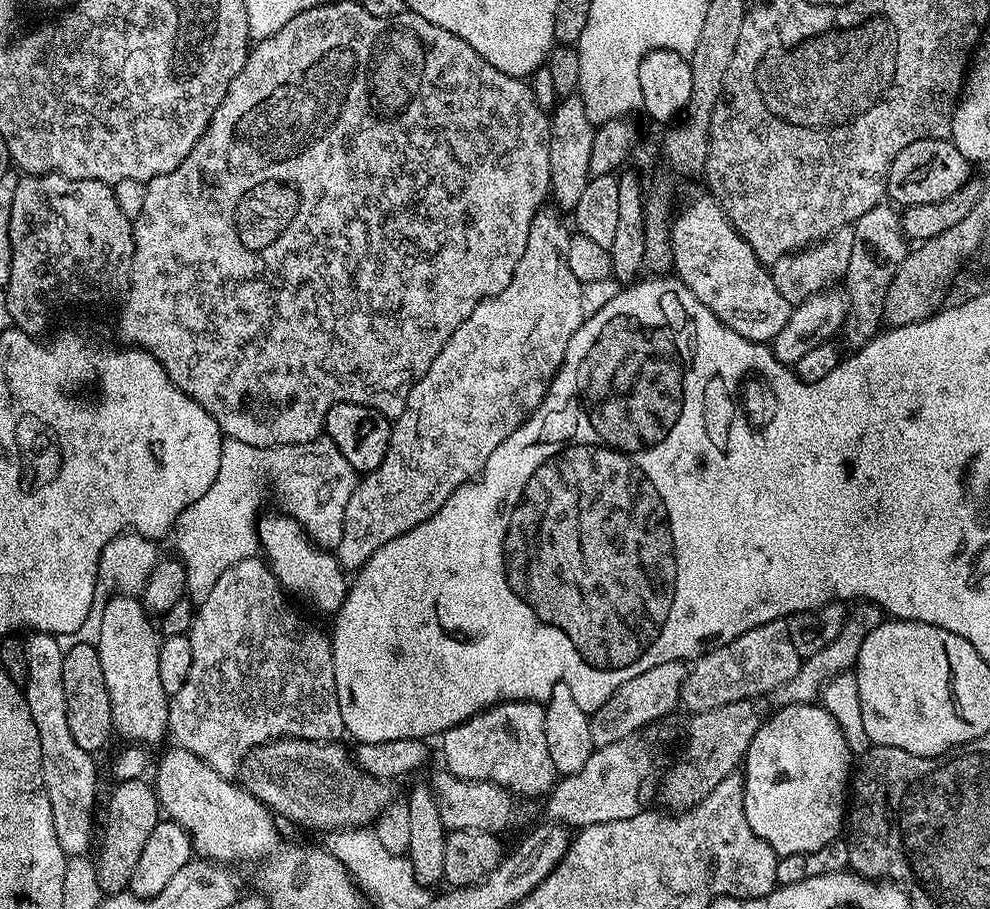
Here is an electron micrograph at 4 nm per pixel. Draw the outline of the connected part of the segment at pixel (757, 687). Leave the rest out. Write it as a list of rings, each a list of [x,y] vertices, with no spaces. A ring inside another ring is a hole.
[[[787,619],[771,620],[762,626],[754,626],[754,630],[746,630],[746,634],[736,636],[721,648],[711,648],[703,656],[696,657],[686,674],[686,682],[682,682],[680,691],[680,704],[689,708],[689,713],[709,712],[718,706],[726,706],[730,702],[750,700],[763,697],[763,692],[772,694],[783,684],[790,683],[798,674],[802,658],[798,650],[794,650],[794,642],[790,642],[790,630]]]

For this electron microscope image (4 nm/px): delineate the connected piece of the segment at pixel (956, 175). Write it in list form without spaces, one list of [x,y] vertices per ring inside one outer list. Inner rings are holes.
[[[922,138],[918,142],[910,142],[910,146],[902,149],[894,158],[894,162],[890,162],[886,185],[887,199],[896,206],[911,206],[942,202],[950,198],[954,190],[973,179],[972,164],[964,156],[967,155],[961,148],[954,146],[951,139]]]

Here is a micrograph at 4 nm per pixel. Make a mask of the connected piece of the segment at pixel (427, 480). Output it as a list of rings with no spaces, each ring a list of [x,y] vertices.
[[[545,206],[534,214],[534,222],[530,222],[530,238],[526,242],[526,250],[514,270],[514,278],[510,278],[510,286],[506,286],[506,290],[502,290],[496,296],[474,306],[470,318],[466,318],[466,322],[462,322],[462,326],[458,326],[458,330],[454,330],[454,334],[450,334],[450,342],[446,346],[442,346],[438,358],[434,358],[434,362],[430,362],[430,370],[426,370],[426,374],[422,374],[408,391],[408,396],[404,399],[402,414],[395,417],[390,434],[390,446],[386,450],[386,458],[382,458],[382,466],[378,466],[378,470],[367,473],[357,483],[346,505],[342,538],[334,549],[336,560],[345,573],[355,573],[371,558],[374,550],[386,546],[386,542],[390,542],[410,530],[414,530],[416,524],[426,522],[426,518],[433,516],[442,506],[442,502],[446,502],[446,498],[450,498],[450,494],[454,494],[454,490],[458,490],[468,481],[476,479],[486,466],[490,454],[494,454],[494,450],[498,450],[498,446],[502,446],[502,442],[506,442],[506,438],[510,438],[510,434],[514,434],[514,430],[518,430],[521,424],[525,424],[528,417],[536,411],[537,401],[532,400],[532,387],[547,390],[552,385],[556,369],[562,366],[562,358],[566,358],[566,346],[570,346],[570,338],[576,333],[576,325],[584,323],[586,319],[582,314],[582,306],[586,302],[584,296],[586,288],[585,285],[578,282],[578,278],[574,278],[574,274],[570,274],[570,266],[566,266],[566,246],[570,228],[568,229],[560,219],[562,219],[561,213],[552,206]]]

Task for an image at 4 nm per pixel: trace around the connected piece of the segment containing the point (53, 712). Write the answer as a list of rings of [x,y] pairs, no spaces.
[[[33,632],[24,640],[24,649],[26,650],[26,682],[22,685],[22,691],[26,698],[26,706],[30,706],[30,715],[34,717],[34,726],[38,726],[38,742],[42,742],[42,778],[44,779],[43,791],[50,798],[50,810],[54,818],[54,834],[58,834],[58,846],[62,846],[65,856],[72,857],[76,855],[85,855],[89,851],[87,849],[94,844],[94,836],[92,840],[92,811],[96,808],[96,764],[93,753],[82,750],[82,746],[78,746],[78,742],[74,742],[74,738],[70,735],[70,722],[66,722],[66,694],[62,690],[62,658],[65,649],[58,646],[56,637],[48,632]]]

